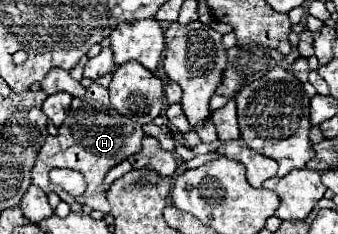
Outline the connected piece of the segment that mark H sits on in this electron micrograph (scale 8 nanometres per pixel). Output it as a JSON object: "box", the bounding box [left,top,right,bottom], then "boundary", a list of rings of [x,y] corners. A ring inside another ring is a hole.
{"box":[33,98,143,214],"boundary":[[[73,98],[73,108],[69,110],[65,124],[59,126],[59,134],[55,138],[47,138],[43,148],[37,154],[37,162],[33,166],[33,184],[37,184],[39,188],[43,188],[43,192],[55,192],[59,194],[59,198],[67,204],[79,202],[91,210],[101,210],[103,214],[109,212],[109,202],[105,198],[105,192],[101,188],[101,180],[103,176],[117,166],[119,162],[127,160],[129,156],[137,154],[141,150],[141,140],[143,140],[143,128],[139,124],[133,124],[131,120],[127,120],[125,116],[121,116],[117,110],[113,108],[83,108],[77,104],[83,104],[79,98]],[[51,168],[71,168],[77,170],[85,176],[87,182],[87,190],[83,196],[69,196],[65,190],[61,190],[59,186],[53,186],[49,182],[49,170]]]}

